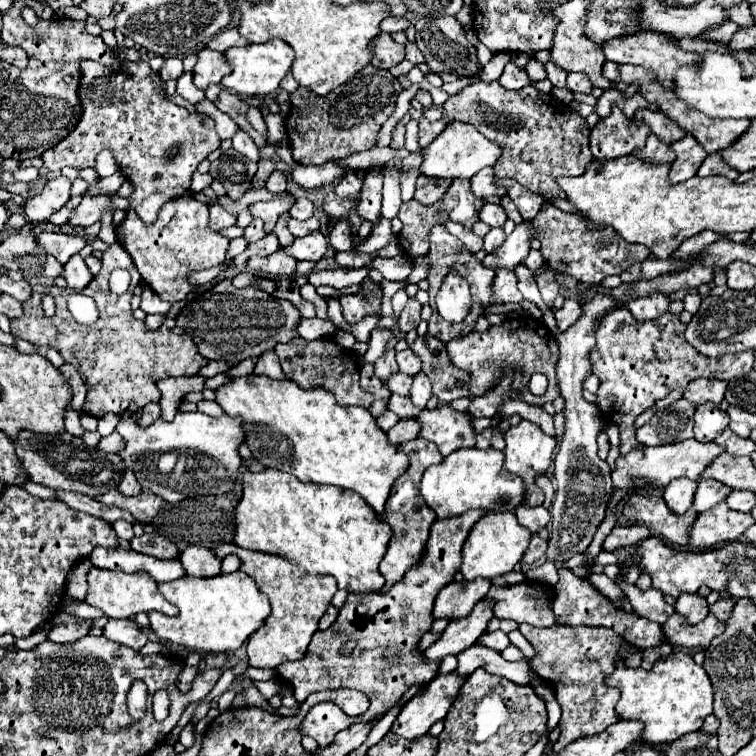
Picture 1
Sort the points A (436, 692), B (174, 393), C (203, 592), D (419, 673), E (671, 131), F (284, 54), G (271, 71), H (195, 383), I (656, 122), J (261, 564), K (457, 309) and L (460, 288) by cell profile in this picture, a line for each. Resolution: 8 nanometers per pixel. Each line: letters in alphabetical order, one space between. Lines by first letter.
A
B H
C
D
E I
F G
J
K L

